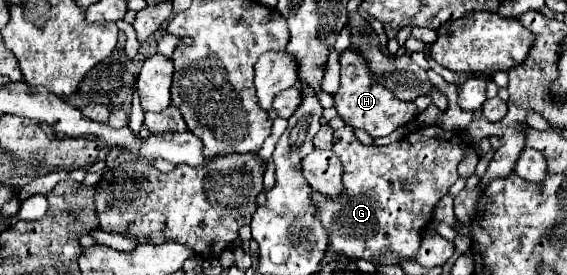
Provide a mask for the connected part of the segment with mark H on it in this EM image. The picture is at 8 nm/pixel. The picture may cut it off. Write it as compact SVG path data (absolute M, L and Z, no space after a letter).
M348 47L340 53L340 89L334 93L334 107L338 111L338 117L346 125L354 129L364 129L372 139L390 135L398 127L410 123L420 113L420 109L414 103L400 101L384 85L370 79L368 61L364 61L364 57L356 53L354 47Z

